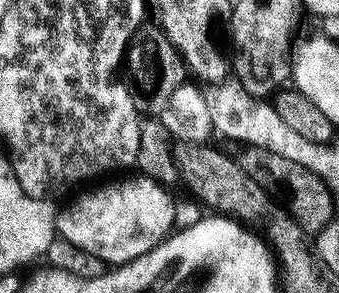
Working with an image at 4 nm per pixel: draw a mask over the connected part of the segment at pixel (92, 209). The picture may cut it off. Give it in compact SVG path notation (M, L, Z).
M135 175L125 180L112 178L101 188L84 190L89 192L82 193L65 212L57 215L57 233L76 248L99 257L108 266L129 264L134 258L159 246L173 231L176 208L165 185L146 175Z

